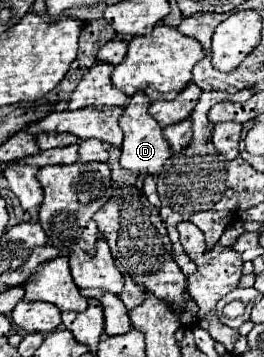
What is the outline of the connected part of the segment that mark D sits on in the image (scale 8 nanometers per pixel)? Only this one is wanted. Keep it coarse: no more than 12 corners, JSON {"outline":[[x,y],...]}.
{"outline":[[146,95],[130,97],[120,129],[120,165],[158,175],[168,141]]}

